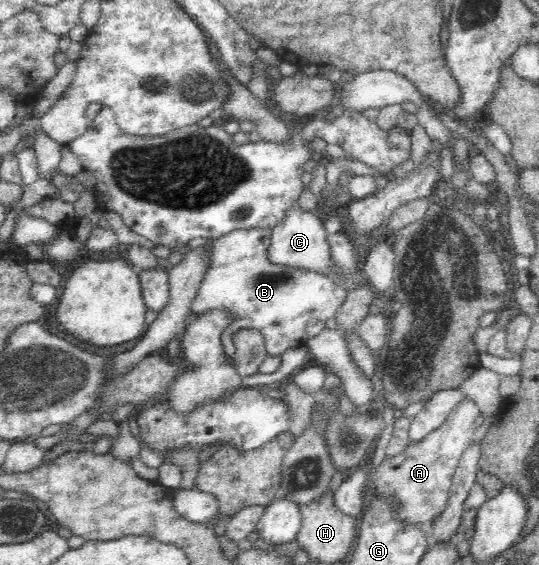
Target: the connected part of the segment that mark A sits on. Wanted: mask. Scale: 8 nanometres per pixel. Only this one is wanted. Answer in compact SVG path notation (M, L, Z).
M467 396L467 400L458 404L453 413L434 433L417 443L410 443L404 451L391 457L385 457L380 465L370 475L370 486L376 495L390 495L393 490L397 496L400 508L398 518L408 518L410 522L417 522L420 526L424 522L432 522L449 500L450 484L454 470L463 452L472 443L475 431L475 418L480 415L474 399Z

